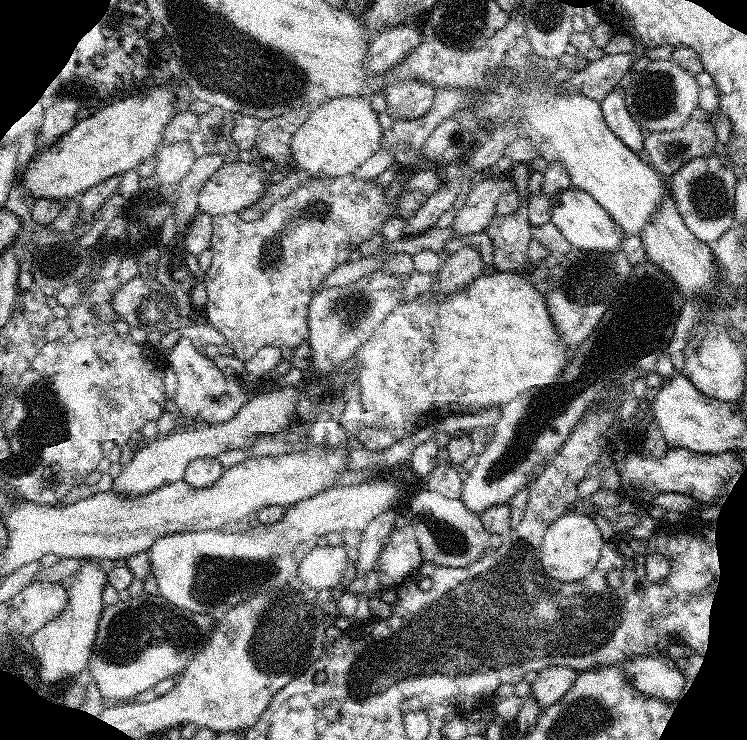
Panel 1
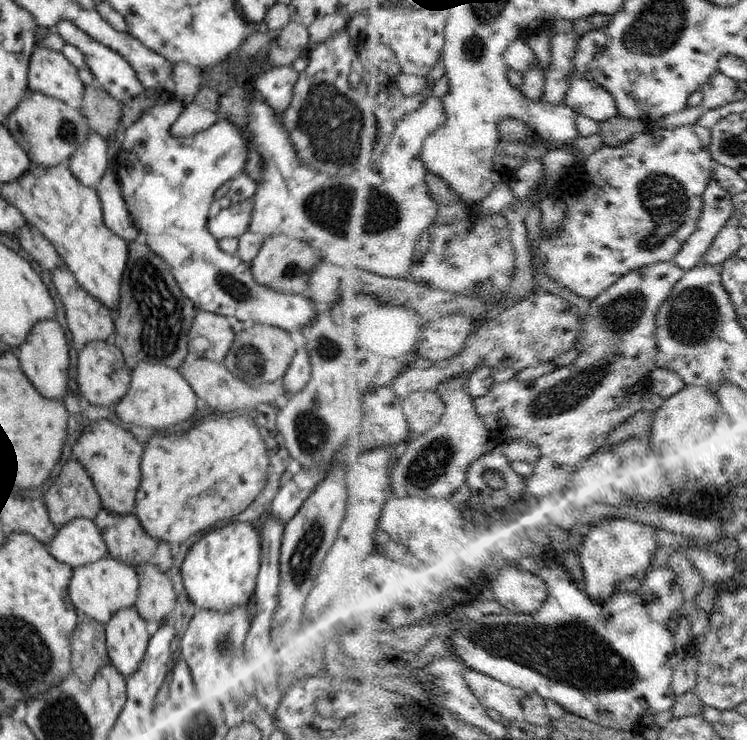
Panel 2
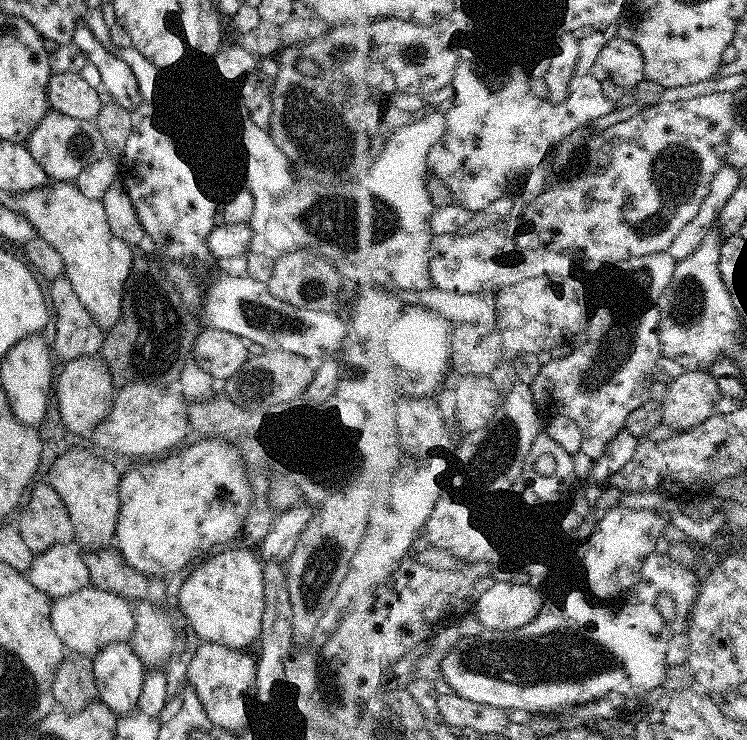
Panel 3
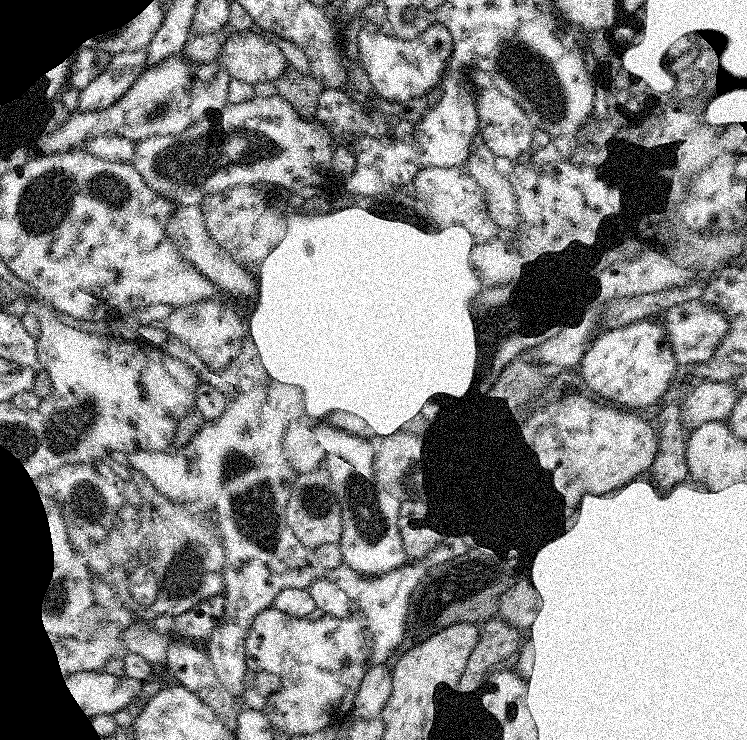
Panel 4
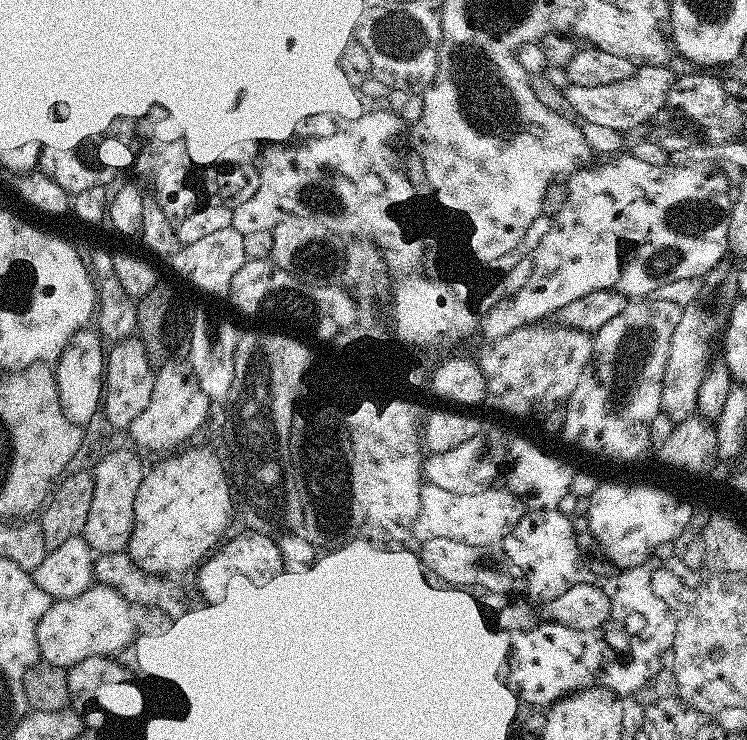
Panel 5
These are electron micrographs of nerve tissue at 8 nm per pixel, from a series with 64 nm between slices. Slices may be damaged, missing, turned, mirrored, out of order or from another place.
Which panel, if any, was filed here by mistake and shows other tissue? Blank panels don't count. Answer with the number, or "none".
1

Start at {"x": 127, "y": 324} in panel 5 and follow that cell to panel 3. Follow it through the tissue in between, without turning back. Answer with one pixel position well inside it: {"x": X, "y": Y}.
{"x": 76, "y": 335}

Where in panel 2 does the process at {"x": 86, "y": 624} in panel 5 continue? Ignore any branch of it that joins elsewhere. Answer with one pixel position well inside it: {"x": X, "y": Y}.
{"x": 101, "y": 589}

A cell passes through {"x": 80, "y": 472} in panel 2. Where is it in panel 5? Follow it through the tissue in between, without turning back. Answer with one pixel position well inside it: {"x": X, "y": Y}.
{"x": 67, "y": 514}

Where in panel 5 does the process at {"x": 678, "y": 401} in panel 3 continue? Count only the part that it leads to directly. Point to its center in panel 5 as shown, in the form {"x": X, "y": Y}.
{"x": 691, "y": 456}

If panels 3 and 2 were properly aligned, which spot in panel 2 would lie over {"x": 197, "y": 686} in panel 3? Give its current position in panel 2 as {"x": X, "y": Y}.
{"x": 189, "y": 656}

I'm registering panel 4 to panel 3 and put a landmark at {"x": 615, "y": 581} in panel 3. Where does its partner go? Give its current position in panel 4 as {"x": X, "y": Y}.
{"x": 430, "y": 56}

